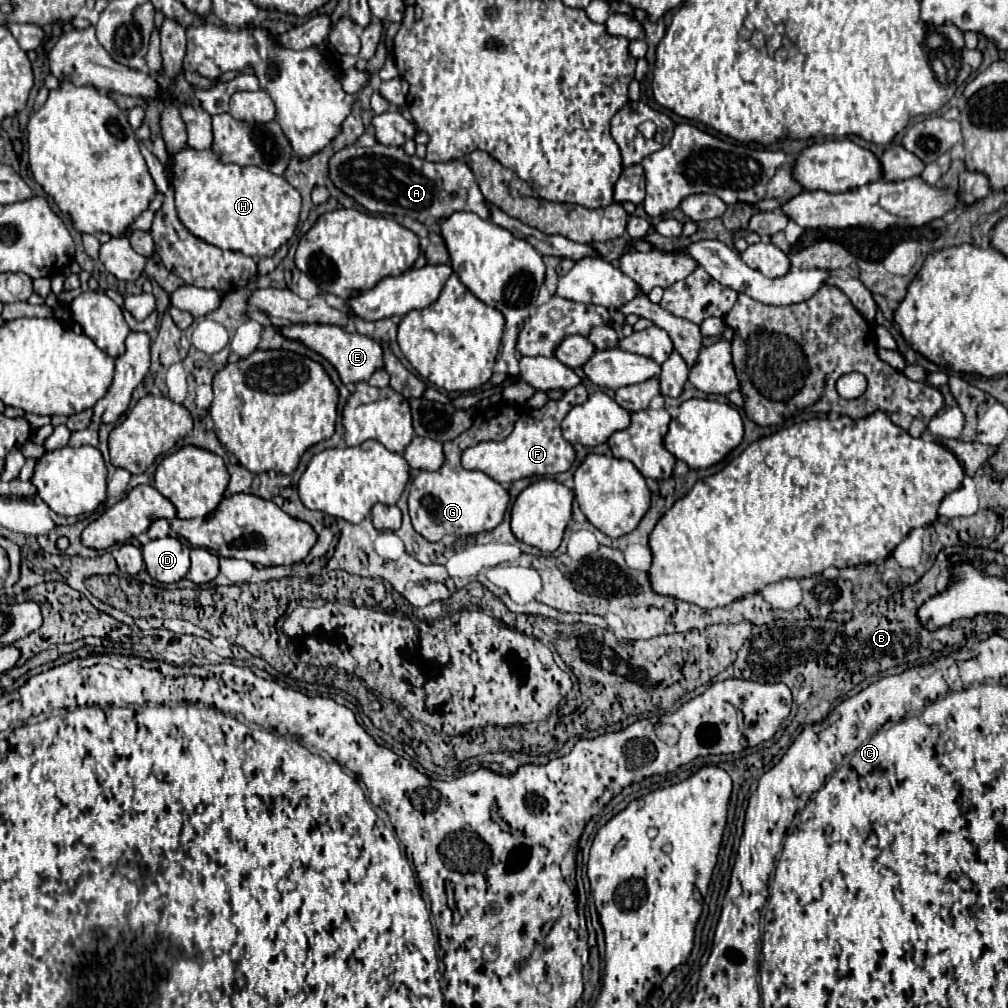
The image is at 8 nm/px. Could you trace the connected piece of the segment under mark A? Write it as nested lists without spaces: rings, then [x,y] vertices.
[[[376,143],[374,147],[348,145],[328,159],[330,181],[348,197],[358,201],[370,213],[404,215],[424,225],[436,225],[456,211],[472,211],[482,219],[490,219],[490,209],[478,189],[470,167],[460,161],[430,163],[416,155],[406,155],[402,147]]]

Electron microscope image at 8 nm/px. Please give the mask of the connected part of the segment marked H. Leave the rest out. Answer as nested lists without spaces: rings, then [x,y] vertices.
[[[184,149],[172,157],[172,169],[166,175],[172,179],[176,191],[176,211],[186,229],[220,249],[240,251],[248,257],[272,257],[296,231],[300,215],[300,193],[282,177],[260,167],[240,167],[232,163],[220,163],[210,149]]]

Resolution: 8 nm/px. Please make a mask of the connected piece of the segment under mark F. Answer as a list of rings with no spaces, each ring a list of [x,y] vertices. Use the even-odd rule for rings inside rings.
[[[580,383],[574,389],[566,391],[562,399],[548,401],[540,409],[530,409],[516,421],[514,431],[504,441],[486,441],[468,447],[462,453],[462,467],[468,471],[482,471],[498,483],[512,483],[532,475],[556,475],[568,471],[576,459],[576,451],[572,443],[568,443],[562,437],[560,421],[572,407],[584,403],[586,399],[588,399],[586,387]]]

